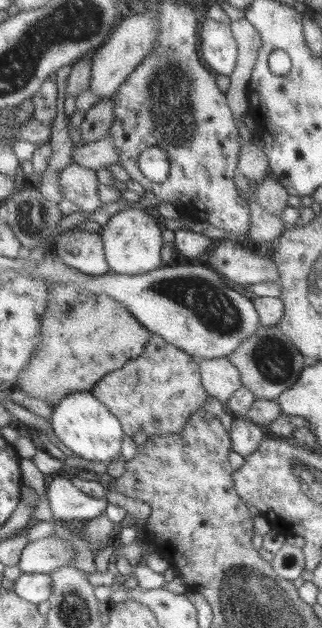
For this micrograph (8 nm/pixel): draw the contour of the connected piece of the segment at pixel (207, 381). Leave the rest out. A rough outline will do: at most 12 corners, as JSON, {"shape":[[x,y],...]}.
{"shape":[[226,357],[198,359],[210,397],[225,404],[241,386]]}

